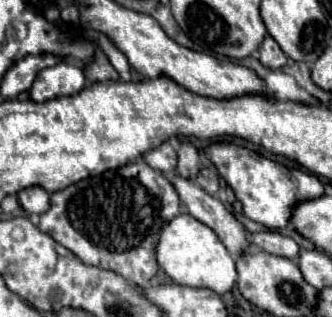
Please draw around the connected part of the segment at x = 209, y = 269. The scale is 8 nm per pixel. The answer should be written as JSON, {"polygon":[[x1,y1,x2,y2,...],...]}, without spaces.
{"polygon":[[178,214,162,228,160,240,156,244,156,258,158,266,180,286,210,288,216,294,224,296,236,284,236,268,230,252,214,234,214,230,190,214]]}

